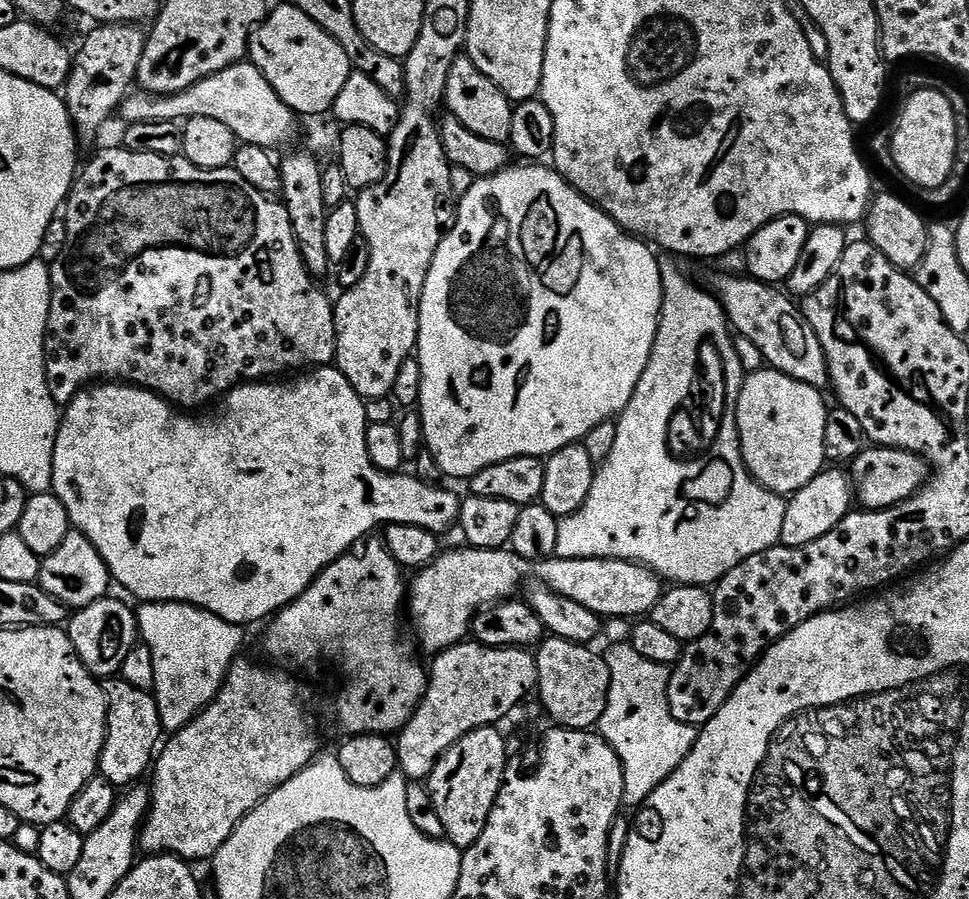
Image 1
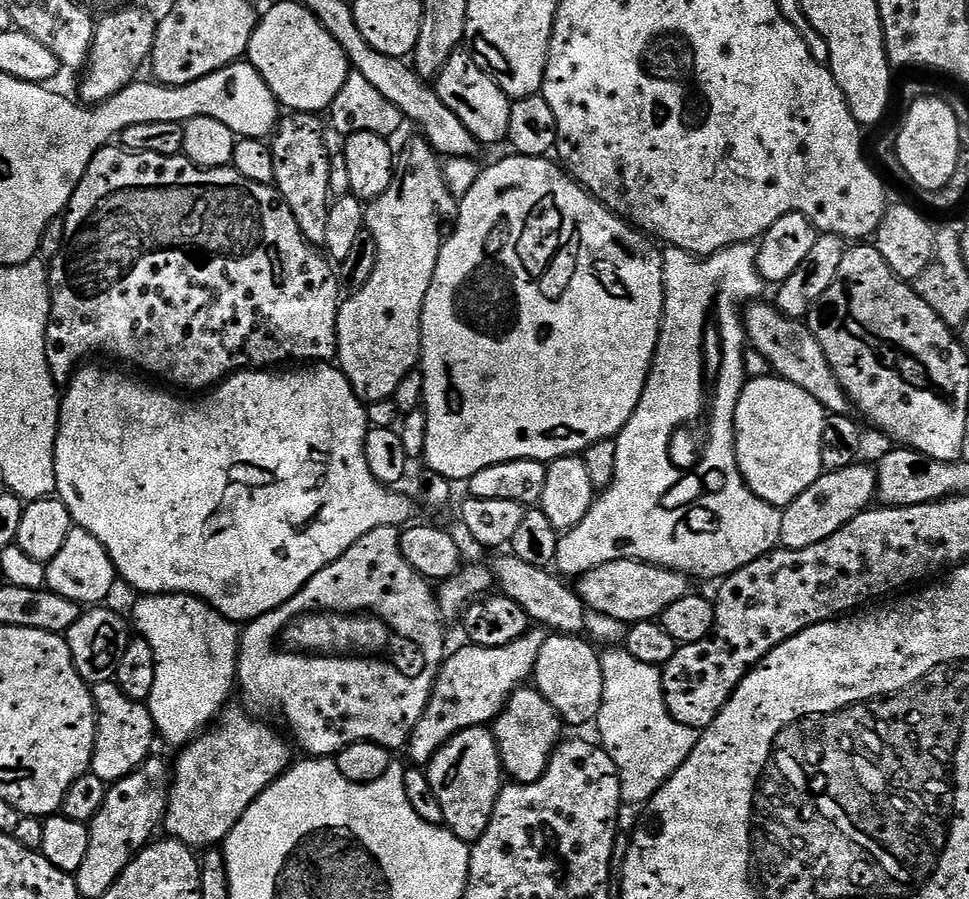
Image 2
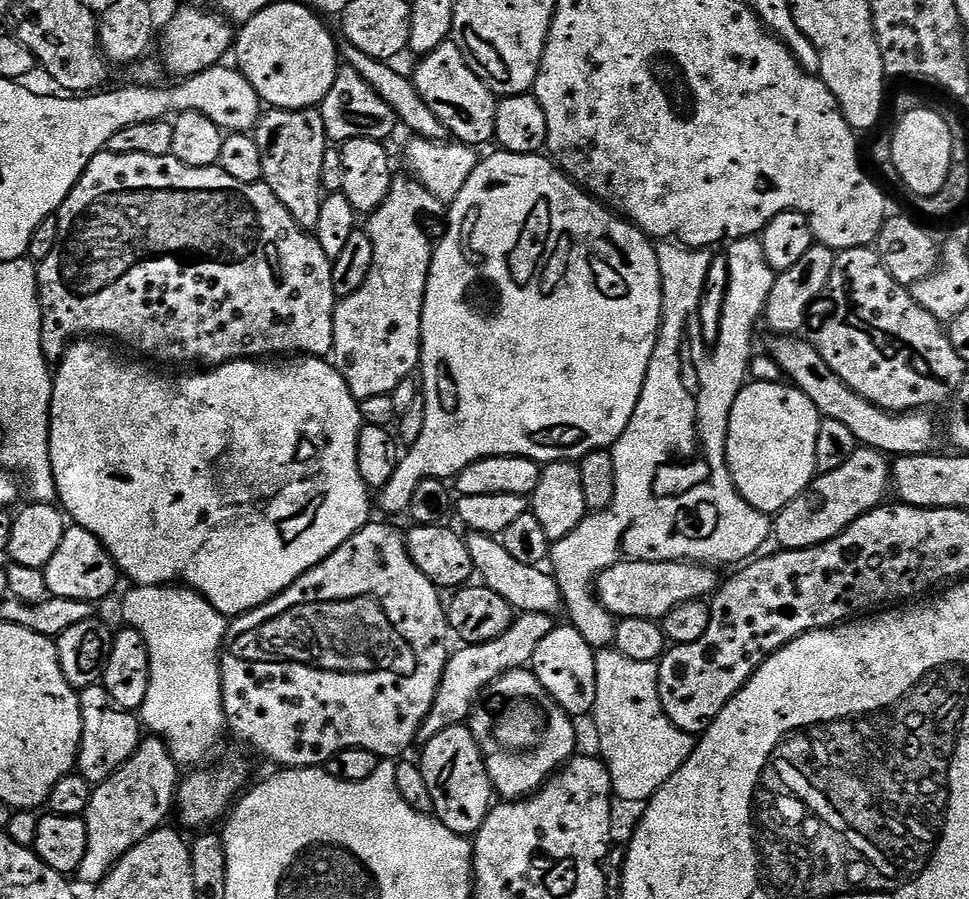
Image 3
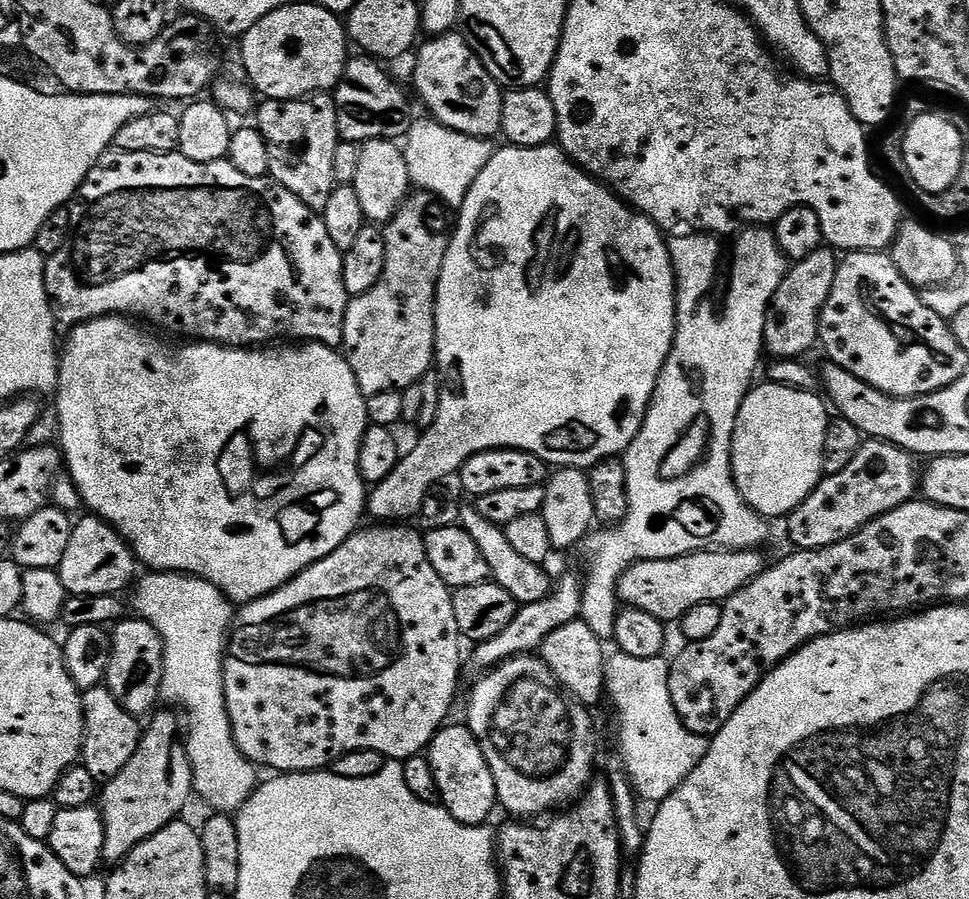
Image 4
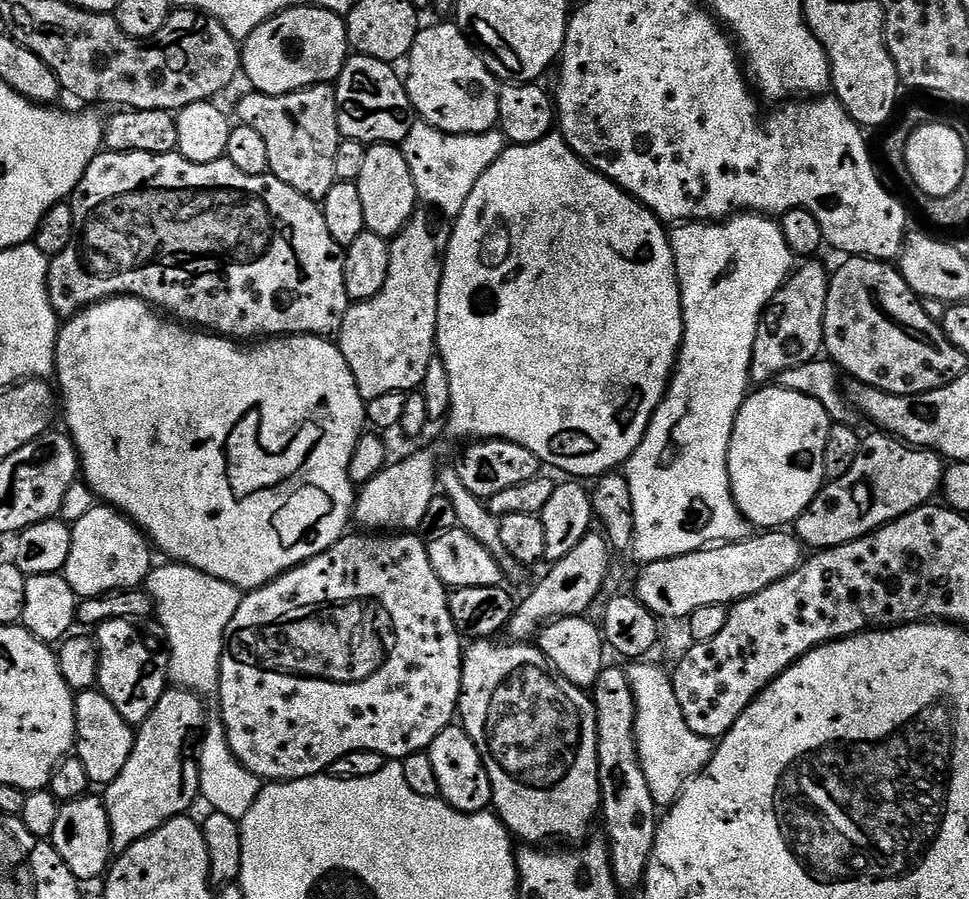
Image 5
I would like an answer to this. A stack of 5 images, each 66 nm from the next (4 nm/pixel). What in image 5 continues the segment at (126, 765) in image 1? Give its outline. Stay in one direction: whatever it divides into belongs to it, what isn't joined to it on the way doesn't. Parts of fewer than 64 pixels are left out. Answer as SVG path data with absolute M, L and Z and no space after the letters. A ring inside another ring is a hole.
M84 690L76 696L76 743L74 752L80 757L82 766L86 766L86 774L91 778L93 785L107 786L114 782L114 778L118 778L118 774L122 774L126 761L129 760L130 754L134 750L135 741L136 732L133 725L128 724L126 718L122 718L122 714L118 714L118 710L114 710L114 702L110 702L110 698L106 698L98 690Z

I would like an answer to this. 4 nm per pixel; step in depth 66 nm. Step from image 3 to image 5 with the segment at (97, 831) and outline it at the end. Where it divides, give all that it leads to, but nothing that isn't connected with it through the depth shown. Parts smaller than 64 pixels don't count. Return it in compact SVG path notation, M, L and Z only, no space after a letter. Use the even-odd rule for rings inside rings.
M169 687L168 691L162 694L162 698L158 702L158 706L154 706L151 714L145 718L144 723L139 725L136 732L136 741L134 742L134 750L130 754L130 758L126 761L126 766L122 770L122 774L118 774L118 778L114 778L112 784L107 785L103 789L102 799L106 810L108 811L108 821L110 822L110 834L112 835L112 851L119 854L127 850L130 846L134 846L134 842L138 842L142 838L146 838L154 830L158 830L166 822L170 822L176 816L183 816L189 811L195 800L200 796L200 761L198 759L198 741L203 737L204 730L208 726L210 713L204 709L205 701L197 696L195 692L187 692L185 688Z

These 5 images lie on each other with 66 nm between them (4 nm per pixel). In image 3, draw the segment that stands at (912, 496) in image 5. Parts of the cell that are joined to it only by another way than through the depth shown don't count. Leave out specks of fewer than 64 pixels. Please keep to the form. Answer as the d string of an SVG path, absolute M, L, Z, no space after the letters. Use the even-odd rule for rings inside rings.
M857 447L856 453L838 470L817 475L808 488L798 494L785 508L774 516L774 540L784 550L813 548L830 542L842 534L858 518L885 503L887 492L893 483L893 465L885 453L877 448Z

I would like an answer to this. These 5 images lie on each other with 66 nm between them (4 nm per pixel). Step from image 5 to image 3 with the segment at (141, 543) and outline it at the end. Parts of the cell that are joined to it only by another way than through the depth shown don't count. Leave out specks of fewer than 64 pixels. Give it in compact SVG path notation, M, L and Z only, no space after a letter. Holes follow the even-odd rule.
M70 526L62 538L62 546L58 546L58 554L50 558L43 573L53 597L100 602L103 596L110 595L116 588L118 565L103 541L92 531Z

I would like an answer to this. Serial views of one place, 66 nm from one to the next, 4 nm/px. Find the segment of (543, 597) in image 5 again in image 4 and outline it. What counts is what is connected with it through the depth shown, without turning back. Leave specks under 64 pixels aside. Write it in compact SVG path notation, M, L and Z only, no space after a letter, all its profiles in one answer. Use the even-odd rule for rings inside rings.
M564 576L555 581L551 592L541 601L533 604L525 604L517 607L514 622L489 640L481 640L475 645L472 652L472 664L479 670L491 670L498 664L503 664L505 660L511 660L514 656L527 656L535 653L544 639L554 630L558 630L564 624L569 624L581 619L584 607L584 584L576 576Z

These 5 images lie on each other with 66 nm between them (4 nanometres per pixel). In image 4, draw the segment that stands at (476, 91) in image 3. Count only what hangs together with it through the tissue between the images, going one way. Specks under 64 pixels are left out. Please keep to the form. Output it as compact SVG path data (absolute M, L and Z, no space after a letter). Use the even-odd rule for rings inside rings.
M459 31L446 32L425 41L424 45L419 45L420 53L419 48L415 53L416 69L412 72L412 80L421 102L432 111L429 112L431 119L467 136L495 137L502 122L502 85L490 75L486 66L482 66Z

